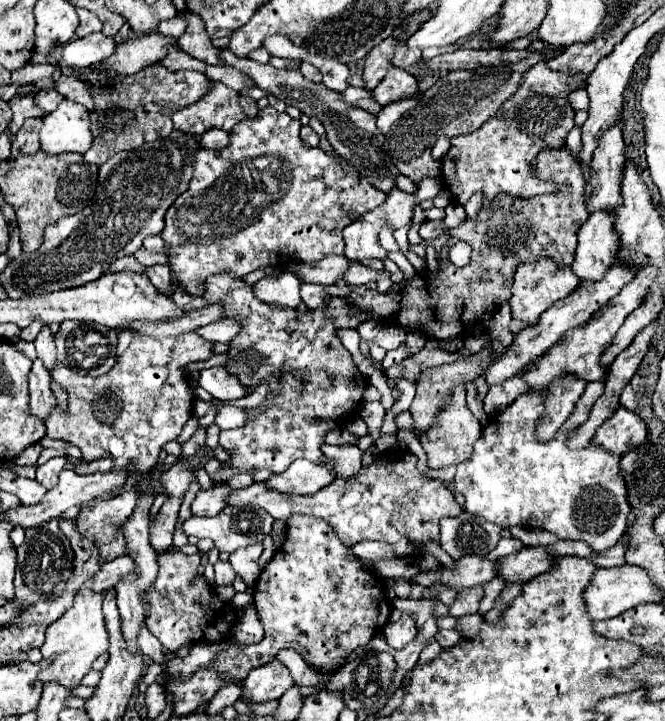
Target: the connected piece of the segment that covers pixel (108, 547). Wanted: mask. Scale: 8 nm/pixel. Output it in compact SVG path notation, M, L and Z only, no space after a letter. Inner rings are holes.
M130 488L106 502L84 506L82 512L76 516L78 528L82 528L82 532L86 532L90 540L96 540L104 562L128 554L128 546L122 536L122 526L134 512L138 500L140 492Z

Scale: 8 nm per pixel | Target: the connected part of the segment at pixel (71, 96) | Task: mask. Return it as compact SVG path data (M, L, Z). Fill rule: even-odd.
M60 76L56 80L56 90L60 90L68 100L74 100L74 102L80 102L84 104L88 110L92 110L92 100L90 100L90 92L86 90L84 82L72 78L72 76Z

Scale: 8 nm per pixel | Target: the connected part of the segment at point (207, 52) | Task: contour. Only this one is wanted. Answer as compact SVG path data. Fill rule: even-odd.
M184 12L184 16L188 20L188 28L184 36L178 40L178 44L194 58L204 60L206 64L226 66L226 62L222 62L220 58L220 48L214 48L212 40L206 36L206 30L202 28L202 20L198 20L196 16L190 16L190 12Z

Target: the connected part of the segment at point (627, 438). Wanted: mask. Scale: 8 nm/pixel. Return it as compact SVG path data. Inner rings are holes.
M620 406L598 430L594 436L594 442L608 448L610 452L622 456L634 444L644 442L648 436L646 422L632 410Z

